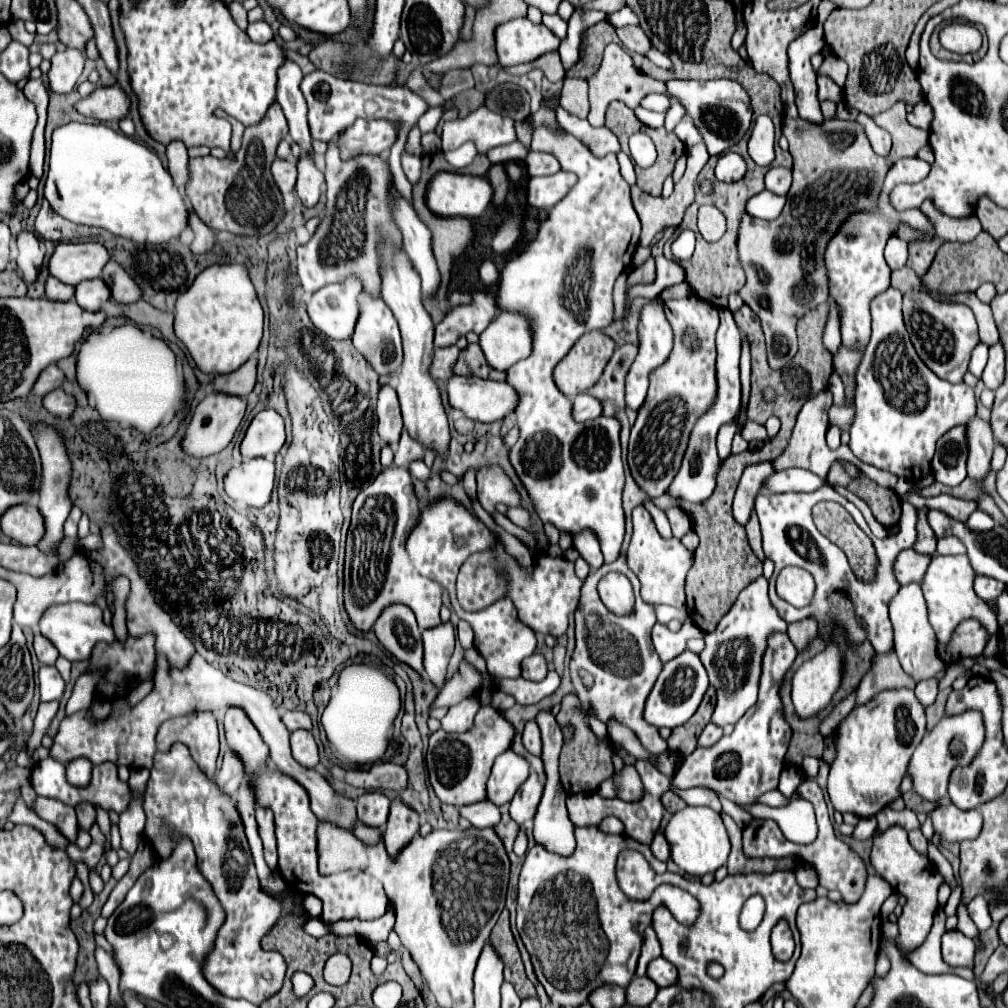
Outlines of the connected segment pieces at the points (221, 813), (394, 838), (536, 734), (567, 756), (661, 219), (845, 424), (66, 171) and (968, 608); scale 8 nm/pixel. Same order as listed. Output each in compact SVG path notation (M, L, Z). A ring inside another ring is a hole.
M175 742L165 754L155 754L155 764L145 792L145 812L145 832L161 856L171 852L171 840L163 834L163 824L177 828L191 838L197 854L197 866L211 882L227 912L227 920L217 934L215 948L203 966L207 982L223 996L243 998L253 1004L261 1004L265 998L279 992L287 970L285 960L280 953L265 952L259 942L283 916L303 920L311 920L313 916L307 916L301 894L271 898L259 888L255 864L251 860L251 850L235 800L227 796L215 780L209 780L207 774L203 774L195 760L191 760L189 748L183 742Z
M401 800L391 802L389 820L385 824L385 846L391 856L395 856L411 838L419 832L419 814Z
M529 720L525 724L525 730L523 730L523 746L527 752L535 754L535 756L541 756L541 732L539 732L539 726L535 720Z
M567 694L561 702L561 712L557 714L557 722L559 726L567 726L571 724L575 728L575 734L573 734L573 740L569 744L563 746L561 750L561 758L559 758L559 774L561 774L561 784L563 788L569 792L569 786L571 788L579 788L579 790L597 790L599 784L603 780L607 780L613 772L613 746L609 740L601 740L595 736L595 732L589 728L587 724L587 718L585 718L585 712L581 710L581 704L577 700L575 694Z
M699 148L699 152L691 152L691 160L687 160L687 170L683 174L683 178L675 184L675 190L669 198L663 198L663 196L647 196L643 190L639 190L637 186L631 188L631 194L633 194L633 206L639 214L639 220L643 224L643 232L641 232L641 240L639 240L639 246L651 246L655 236L671 226L679 226L681 224L681 218L683 218L683 212L685 208L691 204L691 200L695 198L695 180L697 180L697 174L699 170L705 166L705 164L699 164L699 160L703 160L703 152L707 152L707 148Z
M833 404L829 409L829 422L841 428L843 432L849 432L851 430L851 424L855 420L855 414L853 412L855 412L853 406L839 407Z
M69 122L53 130L45 198L63 218L109 230L135 244L167 244L179 238L191 212L159 156L103 124Z
M935 554L935 558L931 560L927 574L921 582L921 588L923 588L923 596L927 600L929 622L935 630L939 642L947 642L951 632L955 630L955 626L965 618L977 618L989 630L991 636L997 632L995 612L985 600L981 600L975 594L973 582L975 582L975 570L971 568L971 562L967 562L967 554L961 554L961 556L939 556L939 554Z

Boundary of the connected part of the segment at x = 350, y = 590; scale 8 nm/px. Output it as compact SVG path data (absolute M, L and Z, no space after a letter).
M389 466L385 468L369 486L365 486L359 496L353 502L353 518L351 518L351 528L347 534L347 556L345 556L345 608L349 612L351 622L359 630L369 630L375 620L379 618L381 610L387 604L399 602L409 606L419 622L419 628L433 628L441 622L439 618L439 608L441 608L441 594L443 588L433 582L433 586L427 584L423 576L419 576L415 570L411 570L407 552L405 552L405 540L409 532L415 528L419 522L419 500L413 490L413 478L407 468L403 466Z

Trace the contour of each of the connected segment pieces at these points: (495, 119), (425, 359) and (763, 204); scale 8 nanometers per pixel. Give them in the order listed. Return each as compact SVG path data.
M479 108L467 118L457 118L443 124L443 150L455 150L465 142L475 142L479 154L491 148L516 141L514 120L489 108Z
M389 244L379 246L379 254L381 254L381 266L383 266L381 298L393 310L399 322L401 338L403 338L403 352L405 352L405 360L397 374L397 386L395 386L399 394L399 402L401 402L403 424L415 440L419 440L423 446L435 448L437 456L445 458L451 436L449 436L447 414L441 402L441 392L439 392L437 380L431 376L431 360L433 360L433 350L435 350L433 346L435 324L423 306L421 280L417 272L413 270L407 254L393 254L393 248Z
M759 192L747 202L747 212L753 212L757 218L777 218L785 206L785 196L773 192Z

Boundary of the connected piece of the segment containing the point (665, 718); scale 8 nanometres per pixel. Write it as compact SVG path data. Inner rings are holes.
M685 650L683 654L679 654L677 658L673 658L671 662L667 662L663 666L663 672L659 674L659 678L647 698L643 718L657 728L663 728L663 726L677 728L677 726L685 724L697 712L707 688L709 688L709 680L707 680L705 666L701 664L701 660L695 652Z

